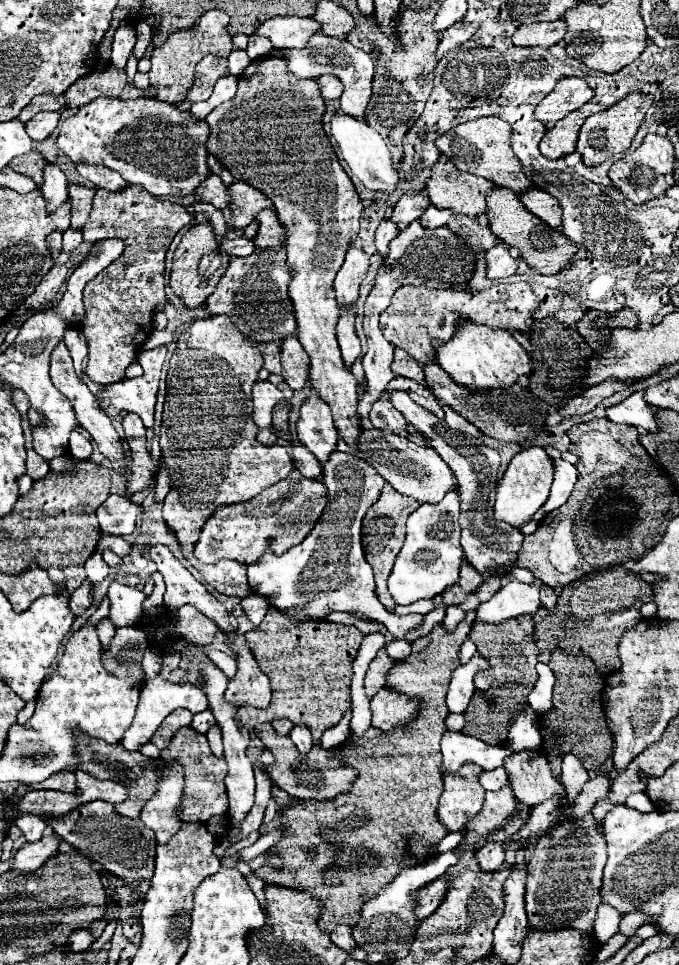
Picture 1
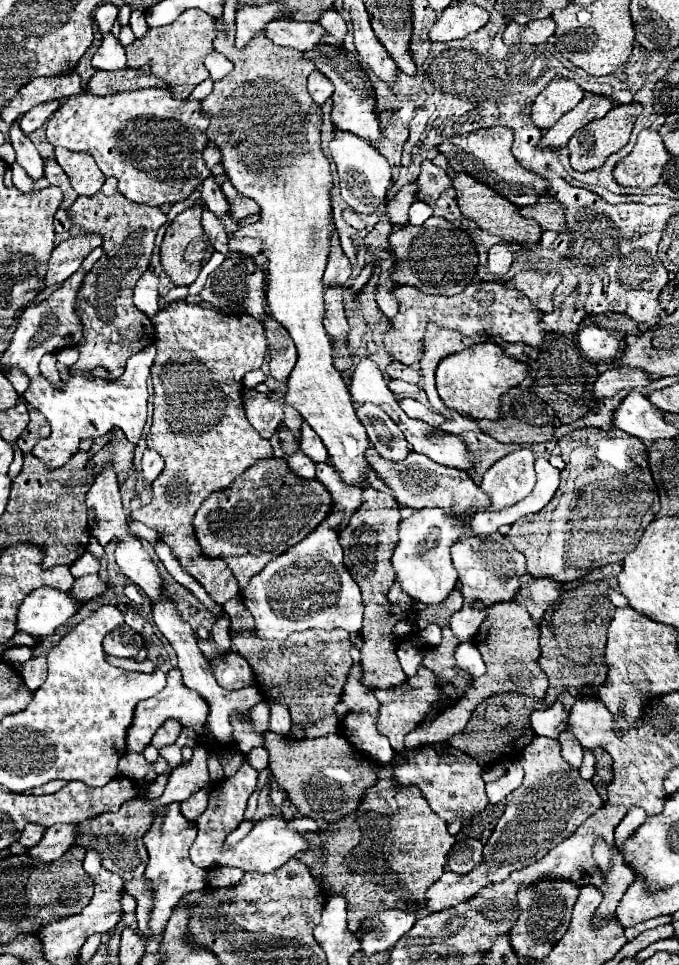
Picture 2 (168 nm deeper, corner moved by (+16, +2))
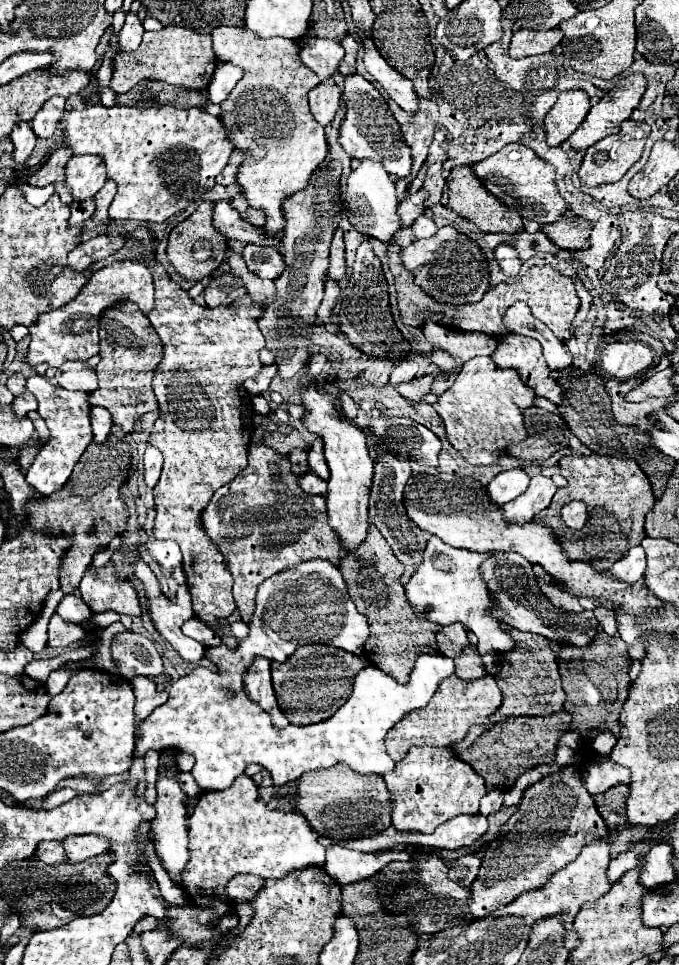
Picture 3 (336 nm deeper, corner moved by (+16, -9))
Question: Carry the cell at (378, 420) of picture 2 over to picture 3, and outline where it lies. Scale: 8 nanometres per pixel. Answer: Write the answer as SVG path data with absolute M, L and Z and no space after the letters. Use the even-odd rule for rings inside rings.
M384 450L374 458L374 484L372 484L372 492L370 492L370 520L378 526L378 530L382 532L386 542L392 546L398 560L402 560L406 564L406 572L404 572L406 578L412 574L414 564L420 562L420 556L430 538L428 532L424 532L416 524L412 524L412 520L408 518L408 514L404 510L402 492L404 492L408 478L410 478L410 462L406 458L400 458L398 454L394 454L390 450Z

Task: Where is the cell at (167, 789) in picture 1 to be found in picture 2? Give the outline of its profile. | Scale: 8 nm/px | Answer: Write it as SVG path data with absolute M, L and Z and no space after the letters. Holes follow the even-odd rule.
M126 752L118 762L119 774L132 780L145 778L148 771L166 771L166 761L158 759L156 763L148 763L142 753Z

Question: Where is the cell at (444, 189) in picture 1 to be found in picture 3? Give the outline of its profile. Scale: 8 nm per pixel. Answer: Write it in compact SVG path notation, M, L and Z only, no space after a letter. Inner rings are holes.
M436 162L428 168L426 172L426 180L424 180L424 190L428 192L428 200L424 202L426 208L432 208L434 204L440 202L442 198L442 192L444 192L444 186L446 186L446 178L444 178L444 170L442 170L442 164Z

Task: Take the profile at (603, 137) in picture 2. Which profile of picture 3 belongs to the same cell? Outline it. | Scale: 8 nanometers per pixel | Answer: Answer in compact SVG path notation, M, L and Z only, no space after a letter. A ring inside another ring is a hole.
M626 120L618 134L610 134L606 138L598 140L596 144L592 144L586 150L586 154L582 158L582 164L580 164L580 170L578 170L580 182L584 186L600 186L600 184L606 184L606 182L620 180L628 172L630 164L634 164L640 158L648 134L650 134L650 126L646 122Z

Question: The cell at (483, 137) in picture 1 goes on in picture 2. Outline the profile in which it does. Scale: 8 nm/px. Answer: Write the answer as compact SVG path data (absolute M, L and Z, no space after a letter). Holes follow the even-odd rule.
M490 127L490 129L480 129L470 135L462 137L452 137L446 143L438 147L442 155L448 155L450 167L456 171L464 171L470 177L478 179L480 183L492 187L498 195L506 197L510 203L518 207L526 205L536 205L536 201L548 191L548 181L540 177L540 173L532 173L524 169L516 157L512 155L512 141L514 141L514 131L508 127Z

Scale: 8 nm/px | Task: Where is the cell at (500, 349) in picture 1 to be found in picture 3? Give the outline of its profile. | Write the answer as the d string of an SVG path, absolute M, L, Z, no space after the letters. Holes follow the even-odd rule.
M472 358L460 370L456 382L438 396L436 412L444 420L450 444L474 466L492 464L510 444L526 438L522 410L532 406L534 390L528 388L516 370L496 368L490 358Z

